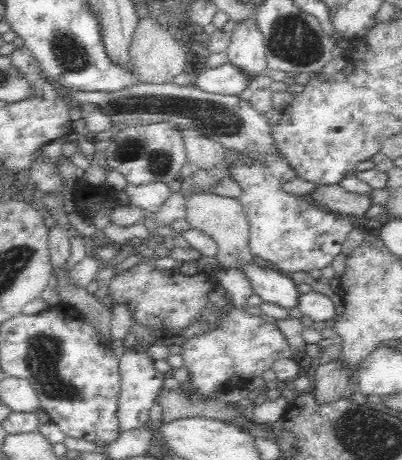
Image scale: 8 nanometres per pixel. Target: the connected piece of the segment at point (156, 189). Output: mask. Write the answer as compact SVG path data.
M159 181L144 184L129 183L121 193L127 199L127 203L146 207L150 212L158 210L160 205L173 196L172 188L168 183Z

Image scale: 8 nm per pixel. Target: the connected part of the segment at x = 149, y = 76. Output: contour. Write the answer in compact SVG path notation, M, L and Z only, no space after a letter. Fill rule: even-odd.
M142 16L138 19L128 46L128 65L132 67L132 71L141 79L142 83L172 82L175 76L184 71L184 52L174 42L172 36L171 31L164 28L156 16Z

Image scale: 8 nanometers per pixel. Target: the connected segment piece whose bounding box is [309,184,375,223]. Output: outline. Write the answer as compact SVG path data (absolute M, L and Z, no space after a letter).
M339 184L320 186L309 196L326 205L328 209L352 217L360 223L362 217L375 204L372 191L356 194L345 190Z

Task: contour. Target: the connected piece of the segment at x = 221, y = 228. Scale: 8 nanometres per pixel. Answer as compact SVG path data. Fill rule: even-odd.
M204 191L185 196L185 218L192 228L204 231L216 241L217 251L213 256L222 268L247 268L254 265L254 255L248 250L248 223L240 205L234 198L226 198Z

